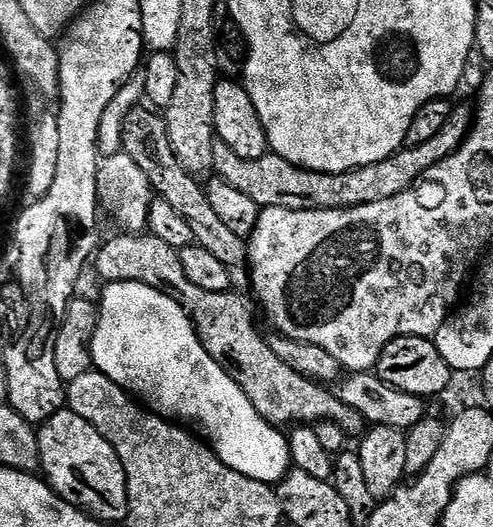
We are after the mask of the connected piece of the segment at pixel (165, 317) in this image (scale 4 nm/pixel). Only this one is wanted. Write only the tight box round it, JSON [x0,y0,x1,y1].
[91,283,291,483]

